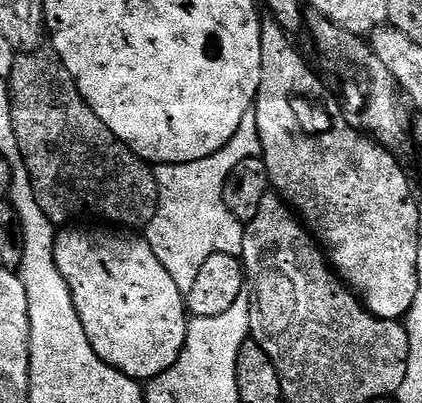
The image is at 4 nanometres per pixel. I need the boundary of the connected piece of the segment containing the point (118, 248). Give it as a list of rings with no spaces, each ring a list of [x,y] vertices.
[[[65,227],[57,233],[55,267],[59,267],[59,275],[63,275],[71,291],[75,311],[78,312],[95,354],[103,363],[117,368],[123,375],[140,383],[148,383],[163,375],[163,371],[167,371],[177,362],[187,339],[191,317],[187,312],[186,294],[175,287],[175,279],[171,279],[163,263],[155,259],[155,251],[151,251],[144,236],[133,231],[118,231],[113,227],[73,228],[77,227]]]

